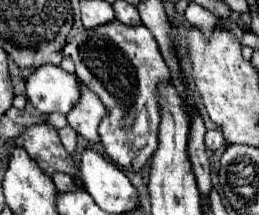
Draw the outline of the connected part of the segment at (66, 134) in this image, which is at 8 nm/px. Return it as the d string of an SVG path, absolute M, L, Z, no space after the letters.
M66 126L66 128L62 128L58 134L60 134L60 140L62 140L62 144L66 146L66 150L68 150L68 152L74 152L74 148L76 148L76 132L74 132L70 126Z

